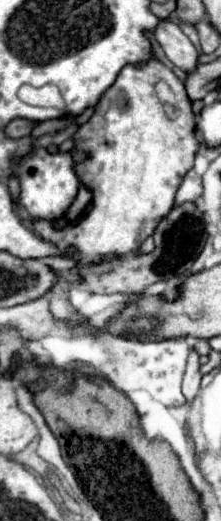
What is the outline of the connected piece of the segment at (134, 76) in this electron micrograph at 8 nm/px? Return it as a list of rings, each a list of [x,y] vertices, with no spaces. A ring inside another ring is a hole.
[[[151,59],[143,67],[123,67],[113,87],[109,87],[103,97],[99,99],[97,113],[79,127],[75,133],[75,149],[73,153],[87,151],[89,157],[79,157],[75,171],[83,185],[93,189],[93,209],[73,227],[65,227],[61,231],[53,229],[51,221],[33,221],[35,231],[49,243],[61,249],[63,255],[75,259],[79,265],[93,265],[105,259],[125,257],[125,255],[139,255],[141,243],[153,235],[155,227],[169,215],[175,207],[175,193],[185,177],[185,173],[193,167],[195,153],[199,149],[197,139],[197,123],[191,111],[191,99],[187,97],[183,81],[175,77],[175,73]],[[165,83],[173,93],[173,101],[163,101],[157,93],[157,85]]]

